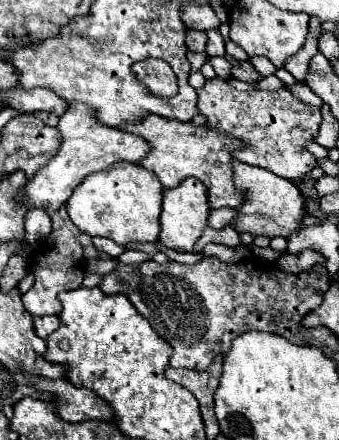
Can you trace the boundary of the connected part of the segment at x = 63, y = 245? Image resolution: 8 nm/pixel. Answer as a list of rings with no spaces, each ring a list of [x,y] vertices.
[[[60,207],[60,211],[48,211],[52,219],[52,233],[46,239],[46,245],[40,251],[40,257],[34,257],[30,271],[34,273],[34,285],[28,293],[22,295],[24,307],[30,315],[42,317],[42,315],[58,315],[62,311],[62,303],[58,301],[60,291],[70,291],[82,285],[84,273],[86,273],[86,259],[82,253],[82,245],[78,241],[80,231],[70,221],[66,207]]]

